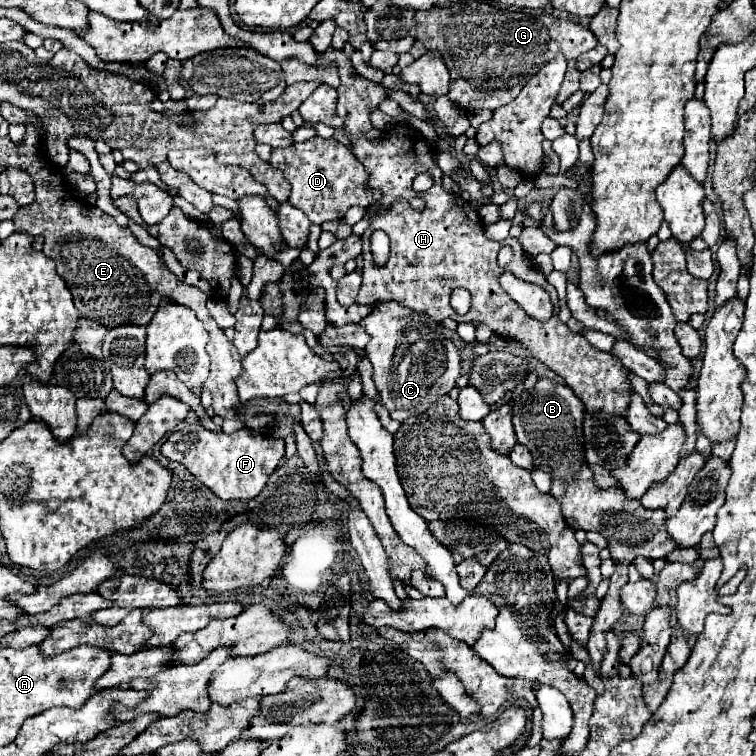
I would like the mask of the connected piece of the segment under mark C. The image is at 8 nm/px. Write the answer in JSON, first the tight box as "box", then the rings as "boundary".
{"box":[360,302,462,422],"boundary":[[[376,302],[370,304],[370,314],[362,318],[360,326],[372,336],[364,348],[374,366],[372,380],[380,392],[382,404],[398,422],[426,412],[440,396],[448,394],[462,376],[458,346],[444,336],[446,328],[426,318],[426,314],[414,314],[414,310],[398,306],[398,302]]]}

